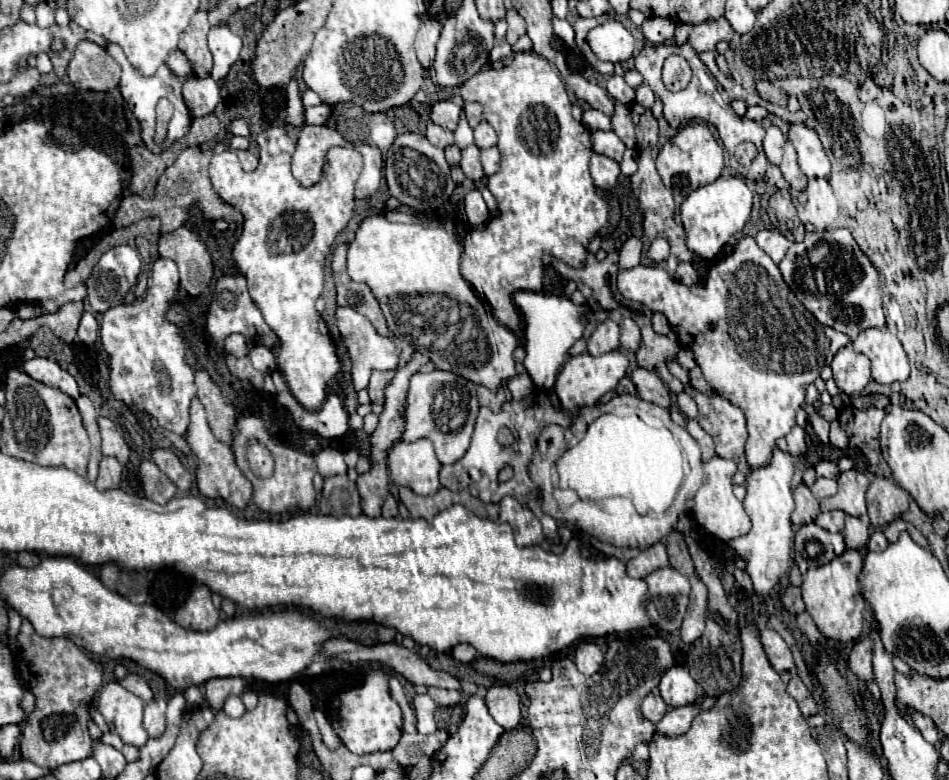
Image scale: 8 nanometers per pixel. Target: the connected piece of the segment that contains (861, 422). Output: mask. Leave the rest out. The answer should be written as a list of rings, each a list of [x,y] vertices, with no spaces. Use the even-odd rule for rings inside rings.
[[[842,408],[840,410],[840,426],[850,438],[850,446],[856,446],[864,458],[868,460],[868,472],[882,478],[892,478],[892,472],[880,452],[880,422],[886,416],[884,410],[878,408]]]

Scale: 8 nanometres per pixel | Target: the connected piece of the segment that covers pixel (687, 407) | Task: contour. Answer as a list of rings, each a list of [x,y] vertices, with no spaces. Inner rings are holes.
[[[682,392],[682,394],[678,396],[678,406],[680,406],[680,410],[686,414],[686,418],[698,418],[698,408],[696,408],[694,400],[692,400],[686,392]]]

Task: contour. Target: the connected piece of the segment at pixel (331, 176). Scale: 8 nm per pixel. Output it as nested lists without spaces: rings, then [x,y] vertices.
[[[274,126],[264,130],[260,136],[260,164],[252,172],[244,172],[238,156],[234,152],[220,152],[212,158],[209,165],[210,180],[216,192],[222,200],[232,204],[238,212],[244,216],[242,234],[238,244],[232,250],[232,256],[240,268],[240,272],[246,276],[248,292],[254,304],[260,308],[264,320],[268,326],[278,334],[282,346],[278,354],[278,370],[282,372],[290,392],[294,398],[310,412],[318,410],[318,394],[320,390],[328,386],[328,382],[340,372],[340,360],[336,356],[336,348],[330,340],[330,332],[316,312],[316,300],[322,294],[324,288],[324,260],[330,252],[334,238],[340,230],[348,224],[354,210],[354,184],[362,170],[362,156],[354,148],[342,148],[336,146],[329,149],[326,157],[324,176],[314,186],[302,186],[296,182],[290,170],[290,158],[296,148],[296,144],[288,136],[288,128]]]

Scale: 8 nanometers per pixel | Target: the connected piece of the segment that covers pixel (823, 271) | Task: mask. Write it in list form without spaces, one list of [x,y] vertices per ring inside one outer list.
[[[846,228],[812,232],[812,238],[808,234],[806,242],[792,244],[786,258],[780,262],[780,272],[796,298],[816,316],[820,324],[848,334],[850,340],[866,328],[882,328],[886,324],[878,268],[868,260]]]

